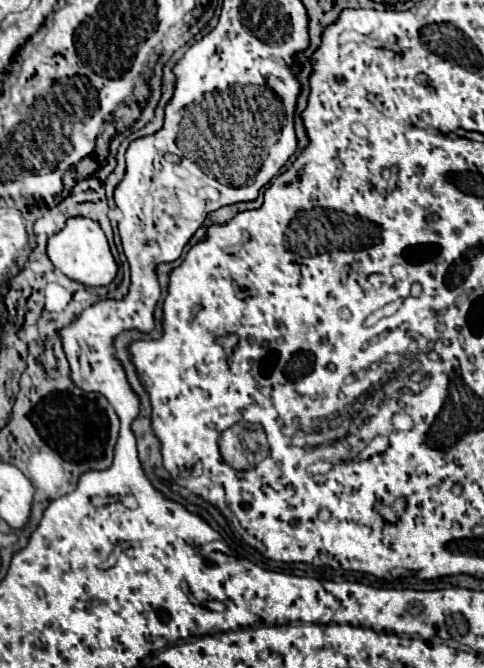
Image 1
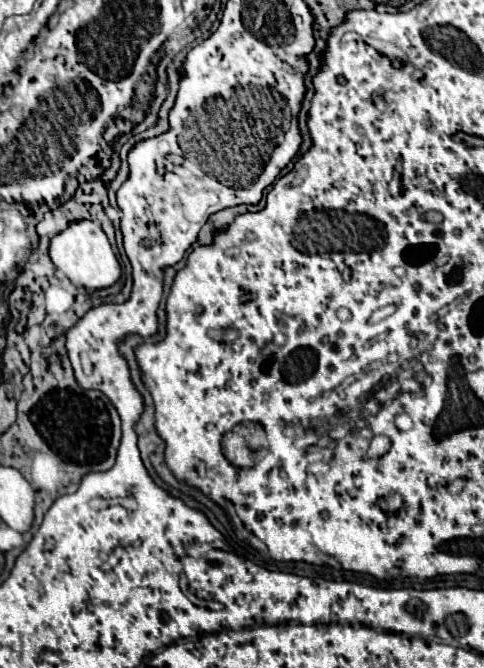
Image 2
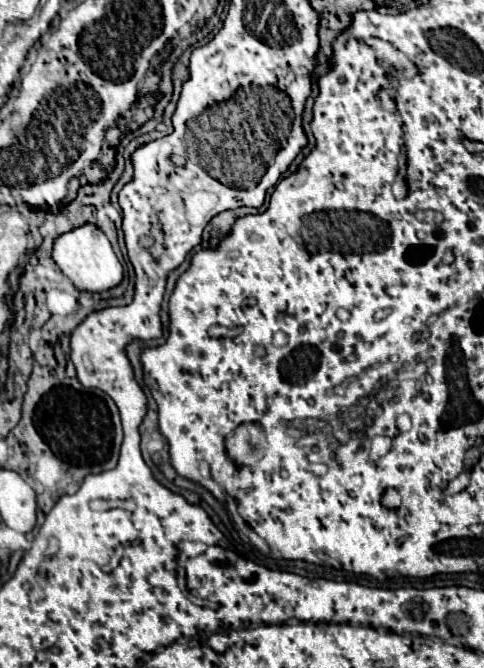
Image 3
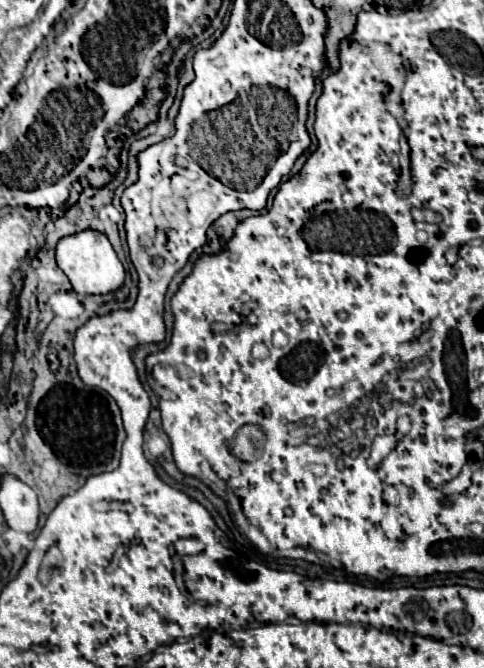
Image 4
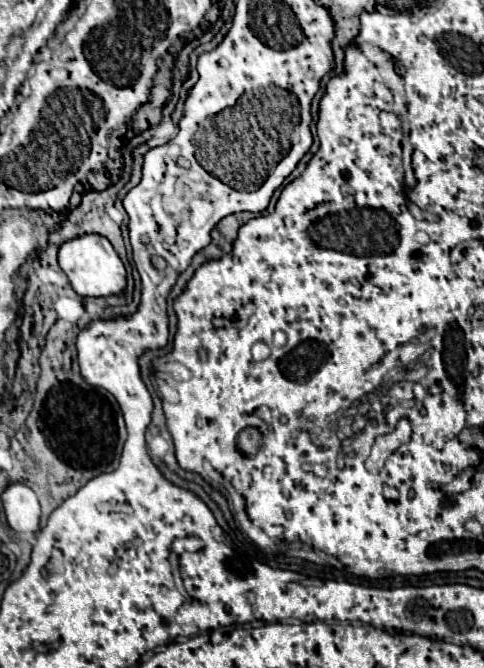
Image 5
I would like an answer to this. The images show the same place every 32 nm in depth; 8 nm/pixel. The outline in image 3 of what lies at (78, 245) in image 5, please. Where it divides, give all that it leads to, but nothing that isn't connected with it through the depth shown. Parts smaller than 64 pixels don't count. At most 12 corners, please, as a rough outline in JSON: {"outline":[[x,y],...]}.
{"outline":[[92,224],[54,242],[52,258],[78,292],[124,278],[106,234]]}

